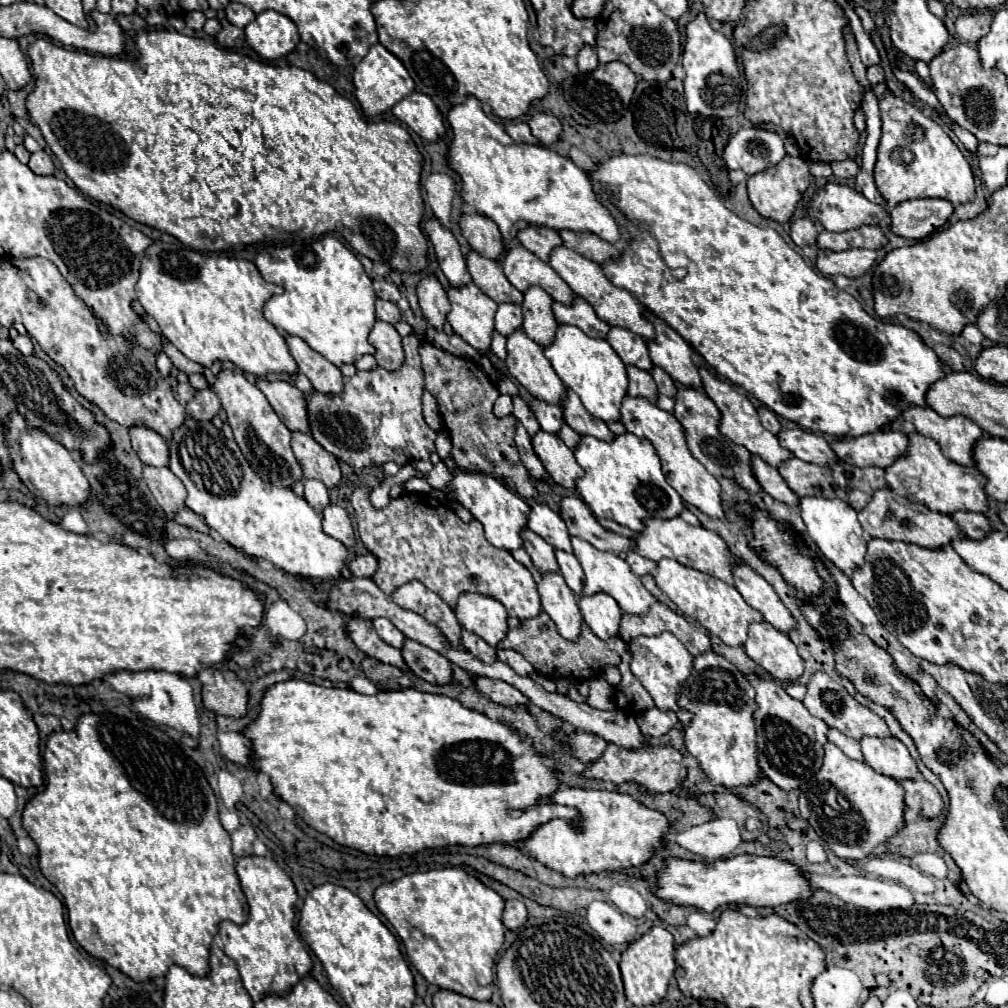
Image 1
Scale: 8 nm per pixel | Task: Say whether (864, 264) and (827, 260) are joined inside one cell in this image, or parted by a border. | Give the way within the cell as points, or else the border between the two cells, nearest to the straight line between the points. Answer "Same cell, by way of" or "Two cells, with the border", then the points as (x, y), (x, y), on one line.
Same cell, by way of (839, 268)

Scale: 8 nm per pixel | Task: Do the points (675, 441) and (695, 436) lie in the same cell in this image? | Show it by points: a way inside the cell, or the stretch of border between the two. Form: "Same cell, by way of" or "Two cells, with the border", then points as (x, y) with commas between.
Two cells, with the border (674, 413), (674, 416), (684, 427), (686, 442), (692, 456), (698, 462), (701, 462), (712, 476), (718, 479)

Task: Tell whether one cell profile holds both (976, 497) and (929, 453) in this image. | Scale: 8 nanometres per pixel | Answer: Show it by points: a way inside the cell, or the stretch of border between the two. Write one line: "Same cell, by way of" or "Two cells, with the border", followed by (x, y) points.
Same cell, by way of (978, 494), (965, 482)

